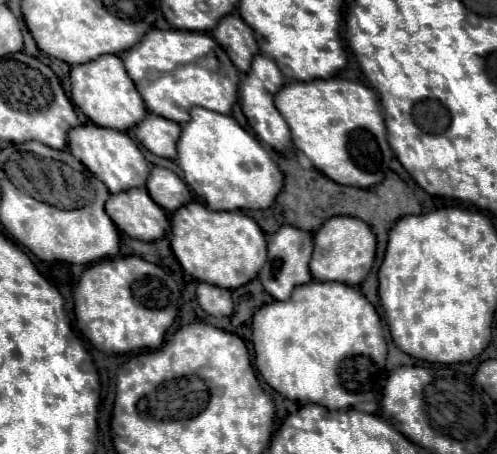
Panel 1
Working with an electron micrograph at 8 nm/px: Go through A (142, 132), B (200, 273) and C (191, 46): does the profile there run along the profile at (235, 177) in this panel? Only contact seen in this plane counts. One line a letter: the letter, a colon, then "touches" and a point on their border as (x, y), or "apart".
A: touches (177, 142)
B: touches (216, 210)
C: touches (206, 108)

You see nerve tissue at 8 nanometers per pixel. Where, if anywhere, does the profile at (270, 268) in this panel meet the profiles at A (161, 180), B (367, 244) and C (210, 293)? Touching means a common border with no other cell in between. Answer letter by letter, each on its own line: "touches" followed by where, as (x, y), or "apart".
A: apart
B: touches (311, 258)
C: apart

